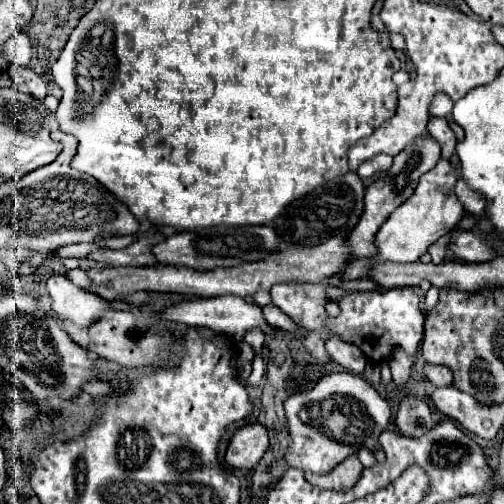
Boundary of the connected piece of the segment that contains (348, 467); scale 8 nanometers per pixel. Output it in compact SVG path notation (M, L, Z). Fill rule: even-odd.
M358 456L346 458L344 462L340 462L340 466L336 466L336 470L328 472L328 474L304 474L306 480L318 488L328 488L328 490L350 490L358 476L360 470L364 466L360 464Z

